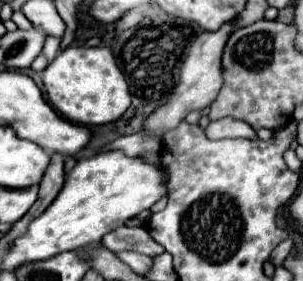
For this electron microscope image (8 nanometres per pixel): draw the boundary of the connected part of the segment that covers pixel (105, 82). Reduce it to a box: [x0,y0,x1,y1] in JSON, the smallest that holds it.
[41,47,131,125]

